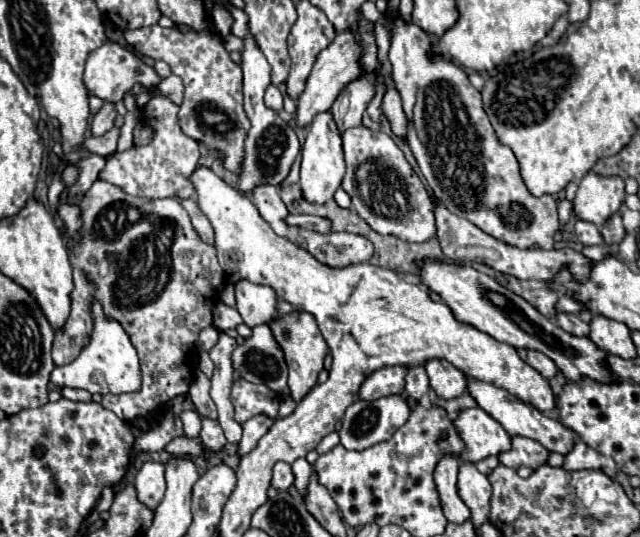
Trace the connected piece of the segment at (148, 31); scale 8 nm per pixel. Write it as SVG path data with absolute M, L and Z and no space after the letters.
M141 27L127 29L125 39L133 45L141 55L161 59L171 67L171 73L183 79L185 85L185 103L179 107L179 125L185 135L203 143L207 149L219 153L219 161L233 175L241 173L243 157L245 157L245 139L251 129L251 121L243 109L243 93L241 93L241 71L239 65L229 57L223 43L209 33L203 31L185 31L179 27Z

